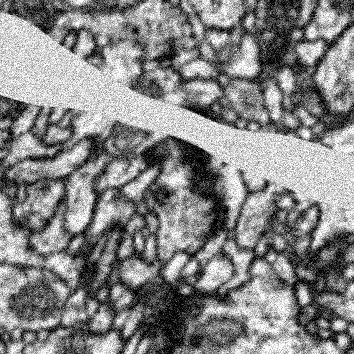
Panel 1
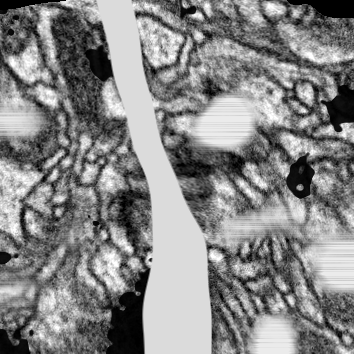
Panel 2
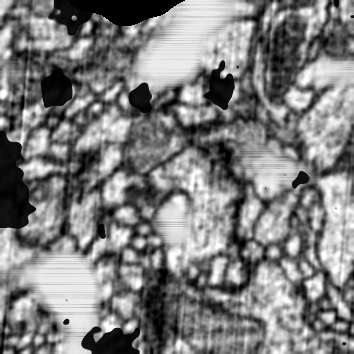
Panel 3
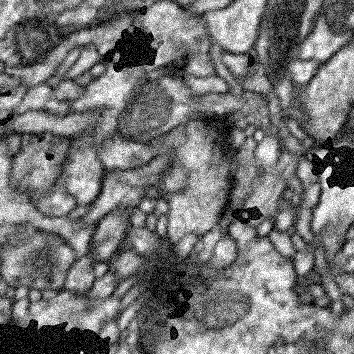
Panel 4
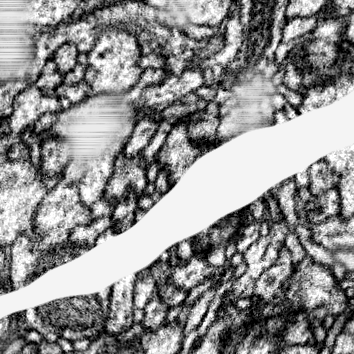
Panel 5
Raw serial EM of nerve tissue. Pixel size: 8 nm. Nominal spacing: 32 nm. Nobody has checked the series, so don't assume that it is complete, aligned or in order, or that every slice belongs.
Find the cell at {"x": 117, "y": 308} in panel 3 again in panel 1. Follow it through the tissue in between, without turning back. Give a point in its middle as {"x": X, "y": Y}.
{"x": 122, "y": 298}

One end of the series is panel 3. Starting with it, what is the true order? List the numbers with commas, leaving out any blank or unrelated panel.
3, 4, 1, 2, 5

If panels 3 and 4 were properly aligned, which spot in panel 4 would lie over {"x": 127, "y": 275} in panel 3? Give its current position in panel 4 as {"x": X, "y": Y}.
{"x": 132, "y": 235}

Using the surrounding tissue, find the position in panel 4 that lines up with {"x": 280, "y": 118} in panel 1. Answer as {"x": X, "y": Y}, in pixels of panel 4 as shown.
{"x": 278, "y": 129}

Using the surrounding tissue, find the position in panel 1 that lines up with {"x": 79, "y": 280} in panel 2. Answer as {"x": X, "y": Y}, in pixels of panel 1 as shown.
{"x": 248, "y": 283}

